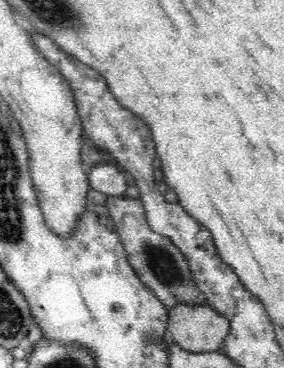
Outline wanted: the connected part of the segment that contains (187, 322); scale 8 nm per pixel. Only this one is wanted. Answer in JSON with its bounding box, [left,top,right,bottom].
[168,304,231,352]

